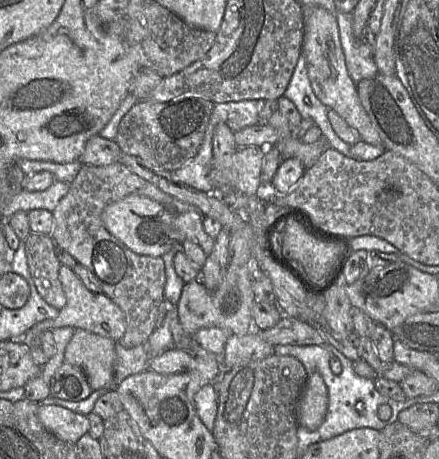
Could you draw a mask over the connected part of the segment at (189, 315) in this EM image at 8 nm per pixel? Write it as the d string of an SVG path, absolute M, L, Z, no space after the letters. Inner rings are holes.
M251 259L244 266L228 264L225 278L218 289L209 292L200 282L200 278L185 283L176 304L178 319L186 333L193 336L199 329L220 327L230 334L244 335L252 330L252 307L255 294L251 281Z

